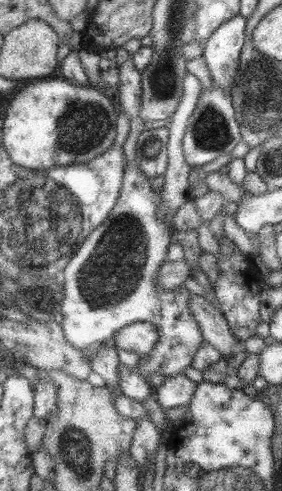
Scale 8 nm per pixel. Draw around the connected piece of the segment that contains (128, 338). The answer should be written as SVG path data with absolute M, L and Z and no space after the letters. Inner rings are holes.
M132 322L120 328L113 336L116 349L129 350L139 356L139 360L146 360L148 352L157 342L156 328L145 322Z

